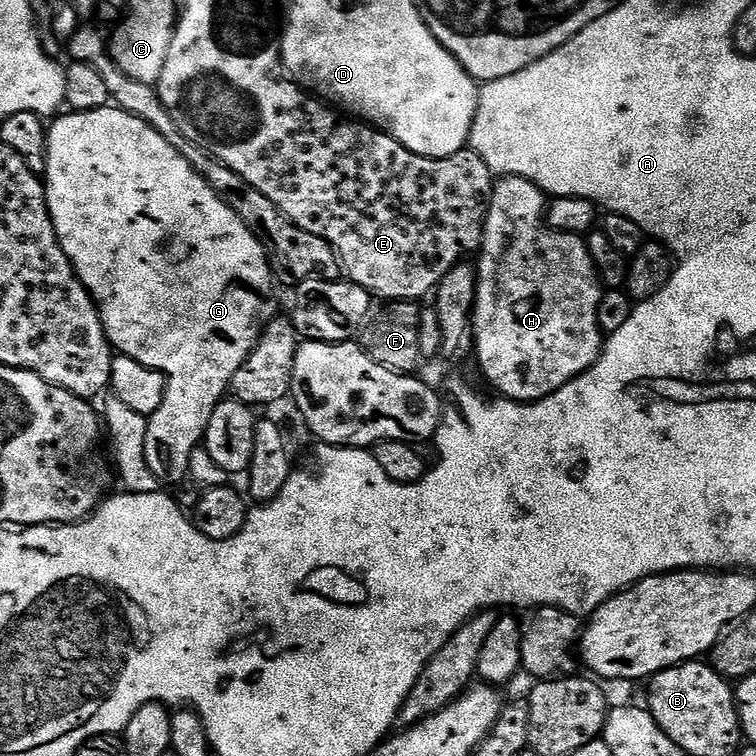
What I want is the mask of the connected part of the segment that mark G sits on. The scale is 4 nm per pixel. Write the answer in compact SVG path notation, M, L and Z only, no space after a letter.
M115 106L89 112L69 111L68 116L64 115L57 115L47 129L48 165L42 179L50 218L58 234L58 242L70 258L73 270L76 271L76 277L84 284L85 290L100 309L100 320L104 324L104 333L108 335L109 344L119 355L134 358L134 362L142 362L142 366L163 374L166 380L166 394L162 398L162 406L158 406L155 414L148 417L146 466L154 470L154 478L158 478L161 485L183 484L189 479L190 454L201 447L204 431L210 422L210 414L216 409L217 404L225 399L234 374L256 349L260 333L268 325L268 321L277 315L271 300L272 284L274 285L272 266L268 262L262 242L246 226L246 222L238 218L238 214L211 188L208 181L196 171L196 167L162 133L154 130L146 121Z

